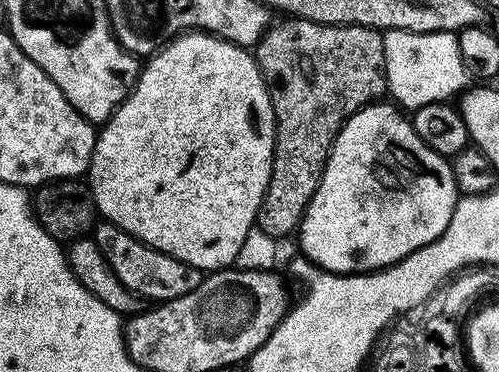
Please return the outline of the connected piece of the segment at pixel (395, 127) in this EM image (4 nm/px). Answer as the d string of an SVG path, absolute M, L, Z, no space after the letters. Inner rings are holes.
M373 102L367 104L365 108L359 108L340 127L340 132L332 144L331 152L328 154L328 162L324 166L324 173L320 175L320 184L316 188L316 192L312 196L312 201L308 204L308 208L304 211L304 217L300 219L298 237L300 236L300 248L305 252L301 253L317 269L341 274L367 274L381 268L389 268L391 264L396 264L399 260L404 260L410 254L414 254L418 249L425 248L427 244L434 242L446 230L447 224L454 214L458 199L458 189L456 179L452 173L451 163L445 157L438 155L434 150L430 150L430 146L426 146L426 142L422 142L422 138L418 138L411 119L407 115L403 116L399 112L401 109L395 103L384 103Z

